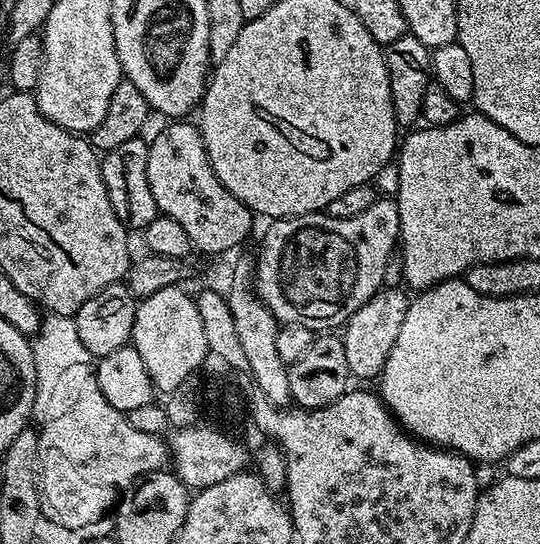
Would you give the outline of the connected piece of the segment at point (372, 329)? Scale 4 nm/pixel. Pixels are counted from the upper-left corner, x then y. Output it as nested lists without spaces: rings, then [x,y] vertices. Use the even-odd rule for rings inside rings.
[[[382,289],[376,293],[367,304],[359,307],[359,310],[352,313],[343,326],[341,338],[344,343],[344,350],[347,356],[347,365],[350,374],[354,378],[373,379],[378,378],[386,359],[391,353],[391,347],[399,337],[400,328],[406,318],[406,311],[409,309],[410,298],[397,290]]]

